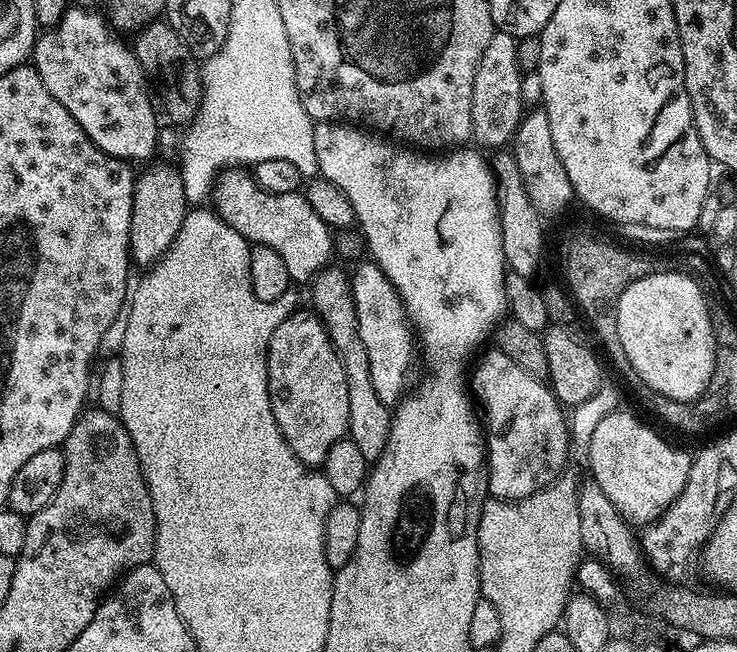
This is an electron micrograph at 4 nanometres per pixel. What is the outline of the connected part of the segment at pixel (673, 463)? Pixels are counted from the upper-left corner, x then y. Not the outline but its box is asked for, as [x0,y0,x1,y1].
[586,411,692,526]

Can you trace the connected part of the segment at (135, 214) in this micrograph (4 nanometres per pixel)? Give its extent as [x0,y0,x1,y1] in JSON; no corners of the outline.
[130,168,190,266]

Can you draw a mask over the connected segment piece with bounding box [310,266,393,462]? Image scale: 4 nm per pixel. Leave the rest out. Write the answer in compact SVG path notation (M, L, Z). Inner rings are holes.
M330 266L311 281L312 304L317 316L326 326L330 342L342 362L342 370L346 370L346 394L350 394L350 422L348 436L358 446L362 458L375 462L386 450L393 413L389 405L378 398L378 390L374 390L374 382L370 378L370 358L366 358L366 346L362 346L362 338L358 338L358 320L354 314L352 302L352 285L347 271Z

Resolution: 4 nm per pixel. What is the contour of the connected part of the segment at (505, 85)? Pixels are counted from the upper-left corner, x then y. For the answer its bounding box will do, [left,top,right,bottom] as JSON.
[472,30,526,149]

